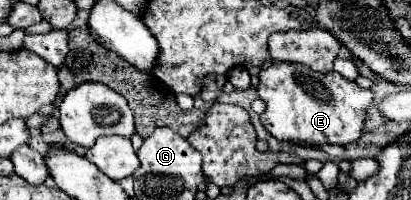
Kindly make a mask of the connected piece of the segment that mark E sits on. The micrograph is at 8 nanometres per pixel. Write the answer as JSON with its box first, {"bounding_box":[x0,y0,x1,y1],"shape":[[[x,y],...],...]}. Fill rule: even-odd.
{"bounding_box":[255,61,373,145],"shape":[[[273,61],[273,65],[265,67],[259,73],[259,85],[255,87],[257,97],[265,101],[265,113],[261,115],[261,125],[279,141],[293,141],[299,139],[303,143],[333,143],[333,145],[347,145],[361,137],[363,121],[365,121],[365,107],[373,101],[371,89],[361,89],[357,83],[343,79],[339,73],[319,73],[299,63],[283,63]]]}

